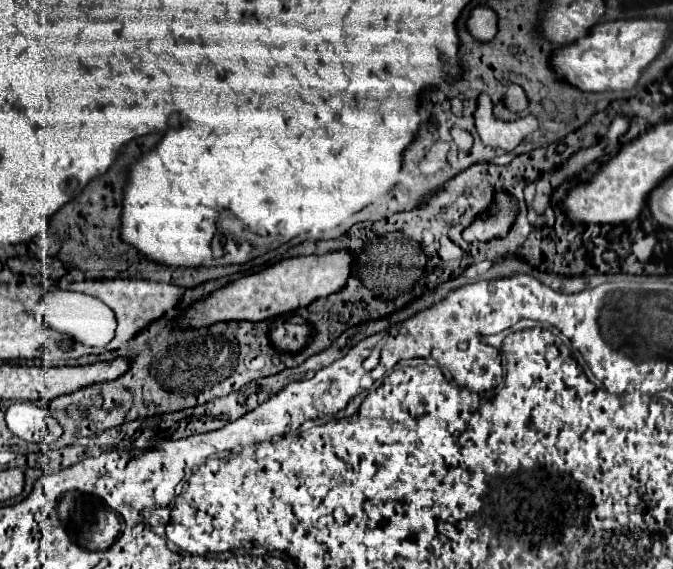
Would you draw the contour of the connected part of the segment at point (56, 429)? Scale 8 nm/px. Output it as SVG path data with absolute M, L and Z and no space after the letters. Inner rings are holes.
M12 403L8 407L8 429L24 441L50 445L62 435L62 425L42 407L30 403Z

